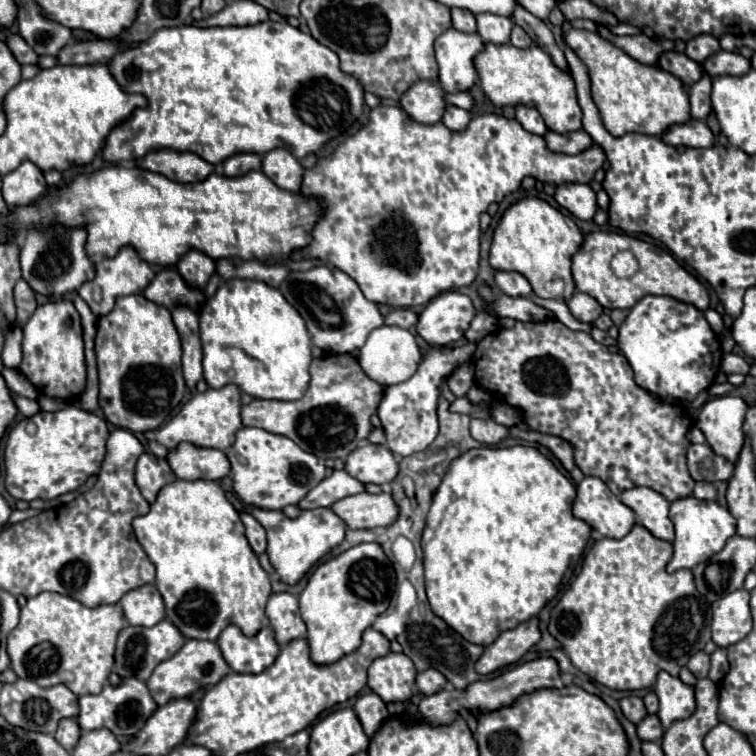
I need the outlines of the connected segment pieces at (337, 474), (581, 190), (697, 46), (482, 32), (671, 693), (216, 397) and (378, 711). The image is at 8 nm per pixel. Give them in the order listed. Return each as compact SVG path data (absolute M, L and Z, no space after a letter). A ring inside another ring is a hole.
M344 469L332 471L330 477L326 477L322 483L318 483L306 499L302 499L300 509L316 509L316 507L332 507L336 501L364 493L366 485L362 485L358 479L348 475Z
M562 183L554 191L554 199L560 207L568 209L578 219L592 219L598 211L596 193L590 189L590 185Z
M698 35L694 39L690 39L686 43L686 55L696 61L696 63L702 63L706 57L710 57L712 53L716 53L720 49L720 43L716 37L712 35Z
M478 13L476 25L478 25L478 35L482 37L484 43L502 45L502 43L510 41L512 21L506 17L500 17L494 13Z
M664 671L658 675L654 693L660 699L658 717L660 717L662 725L664 725L664 729L668 729L674 721L688 719L696 709L694 689L684 685L678 677L666 675Z
M226 385L220 389L206 389L204 393L194 393L192 399L180 409L180 413L170 419L162 429L148 435L148 439L156 439L166 449L174 449L178 443L188 441L198 447L212 447L226 451L230 443L234 443L234 431L242 427L240 417L240 389L236 385Z
M364 693L356 699L354 711L362 723L362 729L368 737L374 737L374 733L382 727L382 723L388 719L388 709L386 703L374 695L374 693Z

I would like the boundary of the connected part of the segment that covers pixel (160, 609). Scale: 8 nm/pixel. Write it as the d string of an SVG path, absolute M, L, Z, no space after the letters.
M142 585L134 591L128 591L120 599L120 603L130 625L152 627L154 623L160 623L166 615L162 595L158 595L158 589L154 585Z

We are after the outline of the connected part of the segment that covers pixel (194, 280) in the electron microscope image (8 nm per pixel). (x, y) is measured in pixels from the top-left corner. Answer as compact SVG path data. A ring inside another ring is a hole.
M190 251L178 261L176 269L182 275L182 279L186 281L186 285L190 285L198 291L204 291L216 265L208 255L202 255L200 251Z

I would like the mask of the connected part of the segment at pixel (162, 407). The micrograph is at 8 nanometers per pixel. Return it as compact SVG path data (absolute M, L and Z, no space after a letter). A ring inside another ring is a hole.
M142 295L120 297L114 309L98 319L96 333L96 357L98 357L98 375L100 375L100 407L106 419L128 431L154 431L168 419L168 415L180 405L186 383L182 377L182 349L180 337L172 323L170 311L162 305L156 305Z

